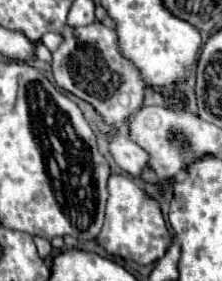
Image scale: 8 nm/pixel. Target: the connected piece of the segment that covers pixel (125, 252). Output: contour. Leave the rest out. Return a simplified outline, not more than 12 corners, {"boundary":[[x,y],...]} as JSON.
{"boundary":[[130,176],[108,178],[96,242],[154,264],[172,244],[160,200]]}

